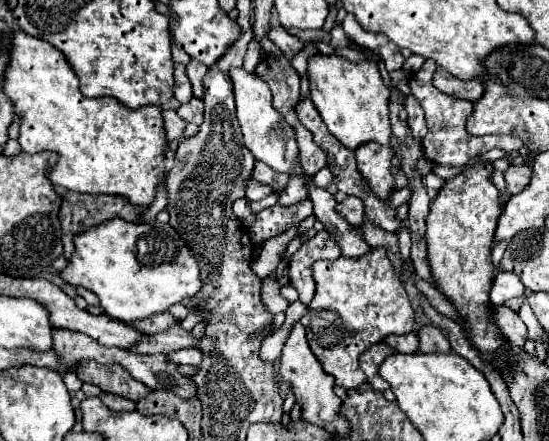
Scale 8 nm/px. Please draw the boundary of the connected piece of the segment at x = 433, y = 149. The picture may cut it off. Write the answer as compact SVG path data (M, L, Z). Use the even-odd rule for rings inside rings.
M427 59L425 65L409 79L411 93L413 93L413 97L419 101L419 105L425 111L425 121L427 121L429 133L423 139L423 153L425 153L425 157L433 165L463 167L469 159L473 159L473 157L477 157L481 153L487 153L489 149L499 147L499 149L511 153L511 151L519 151L523 147L523 141L521 139L509 137L509 135L497 135L497 137L473 137L473 135L469 135L467 129L465 129L465 121L467 121L473 105L469 101L449 97L449 95L441 93L439 89L435 89L433 83L431 83L433 73L435 73L435 67L437 67L435 61Z

